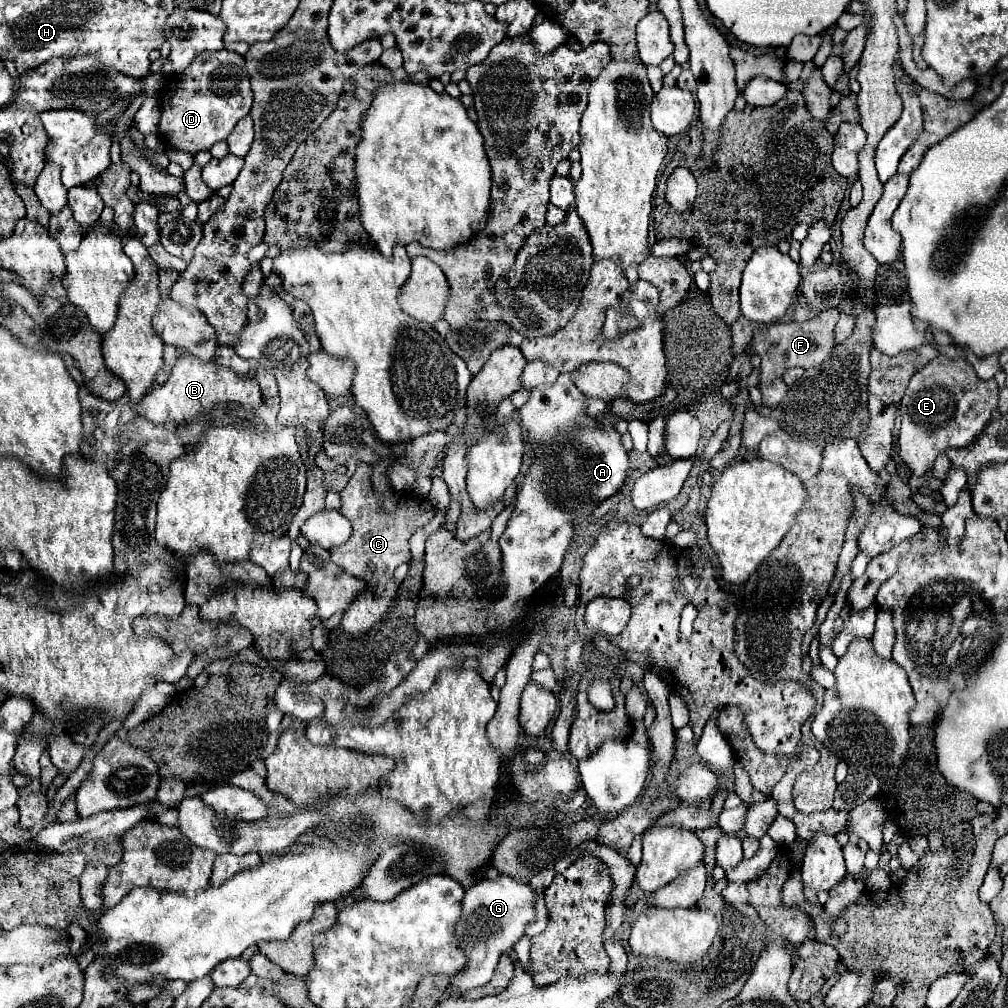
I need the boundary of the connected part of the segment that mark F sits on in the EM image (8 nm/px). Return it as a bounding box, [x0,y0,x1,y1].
[751,309,839,383]

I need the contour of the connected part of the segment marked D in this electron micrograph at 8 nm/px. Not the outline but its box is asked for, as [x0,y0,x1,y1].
[159,49,253,155]

